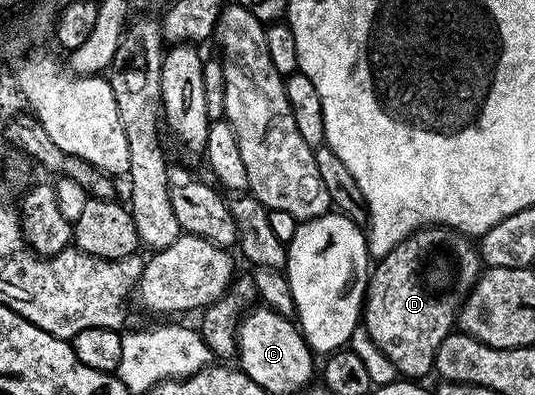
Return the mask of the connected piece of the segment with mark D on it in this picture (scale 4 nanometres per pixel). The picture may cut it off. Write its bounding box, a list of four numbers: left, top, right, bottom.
[361,227,481,379]

